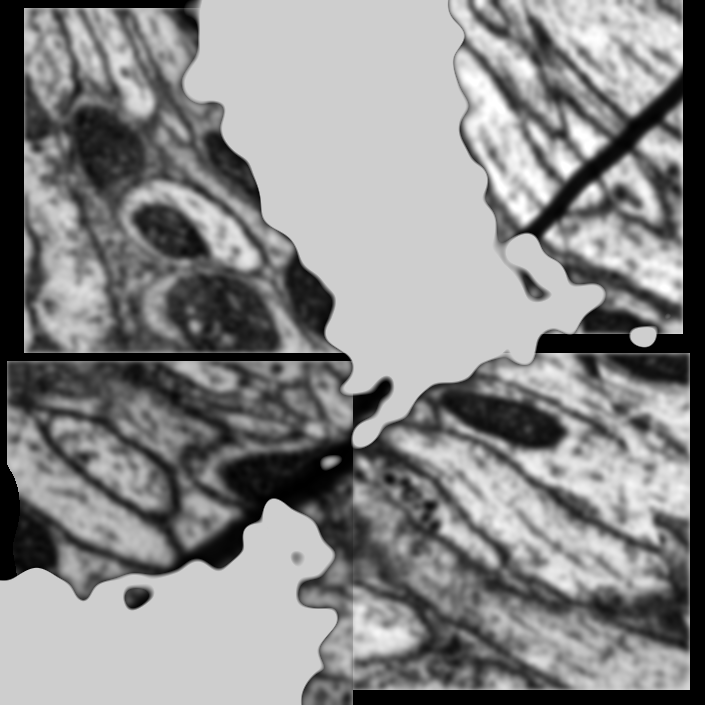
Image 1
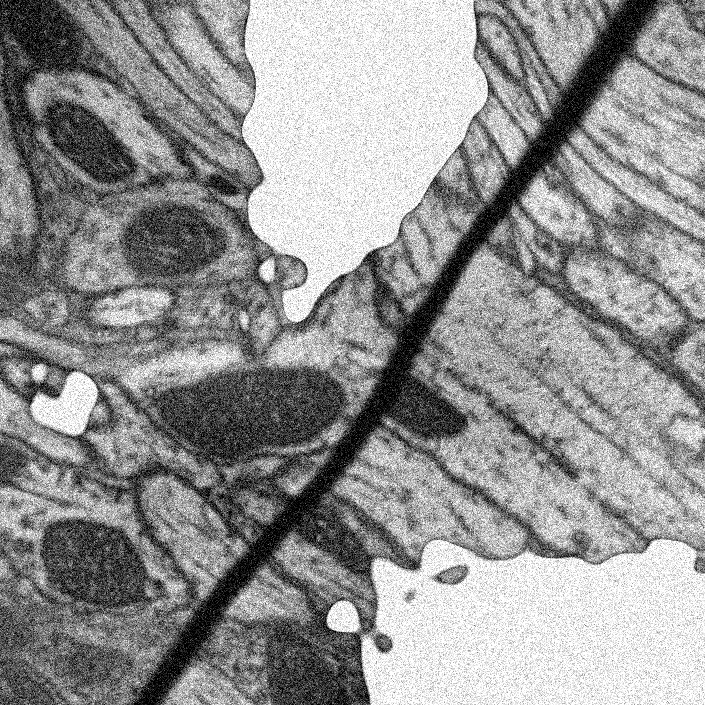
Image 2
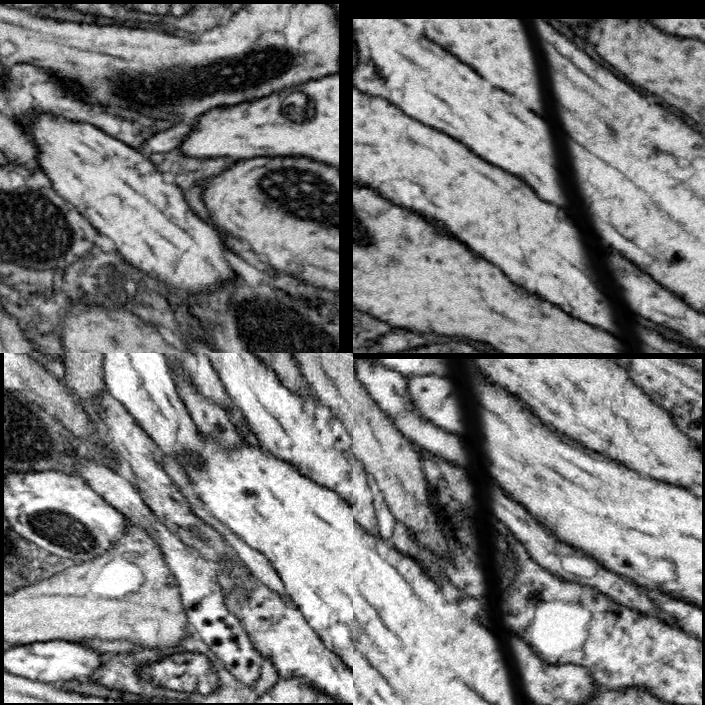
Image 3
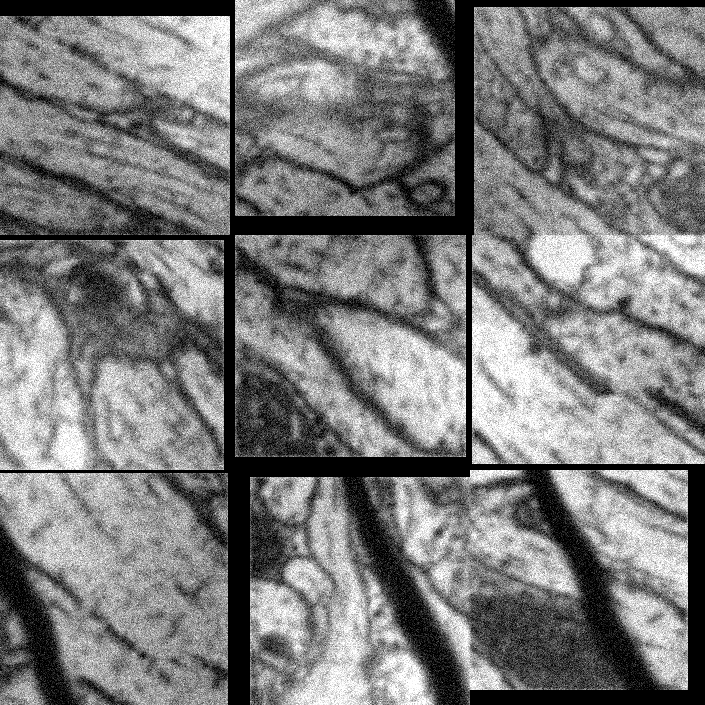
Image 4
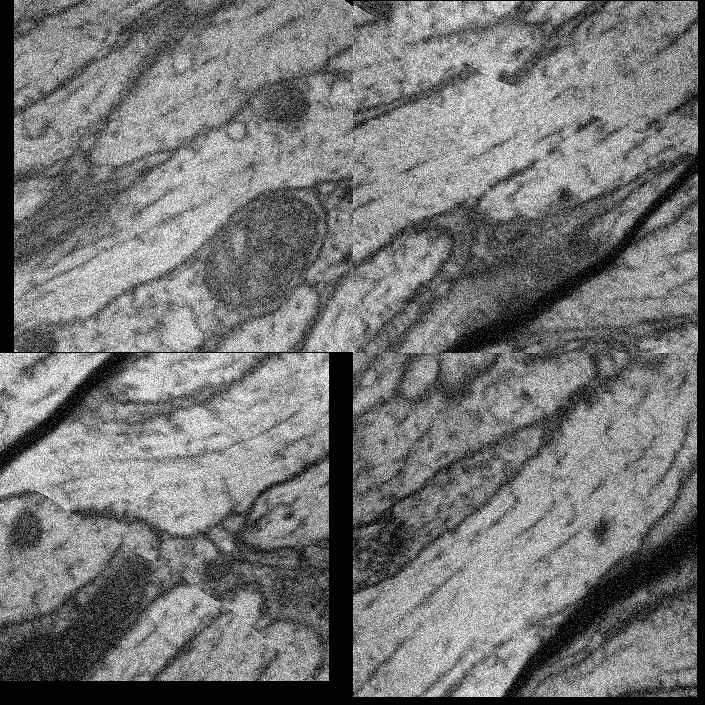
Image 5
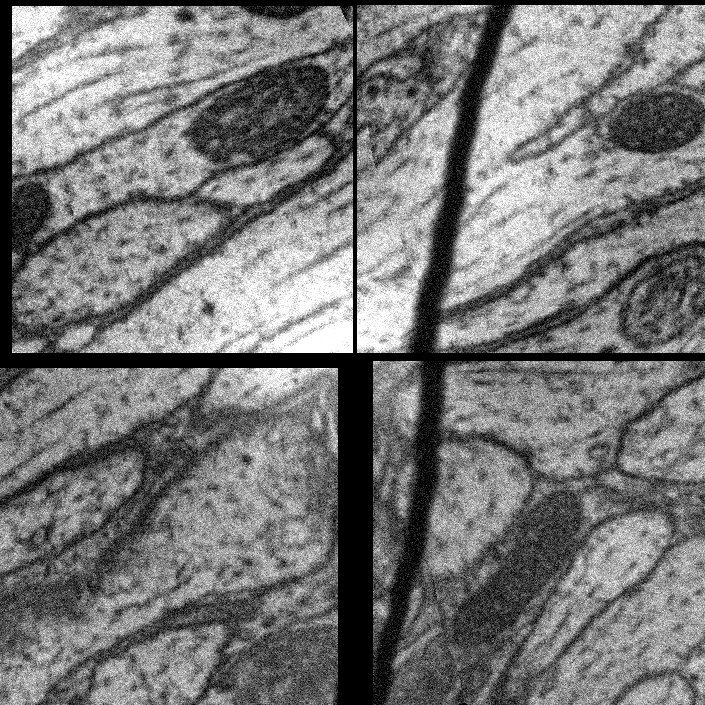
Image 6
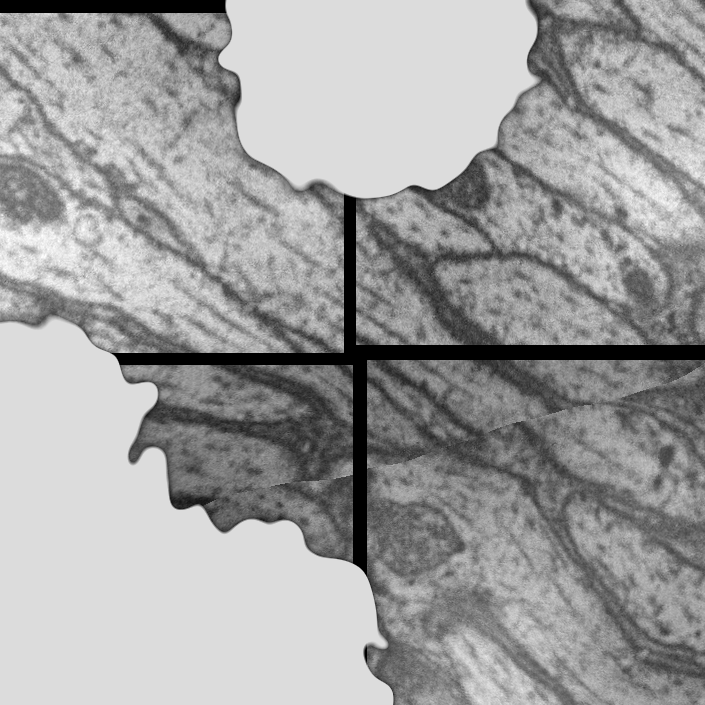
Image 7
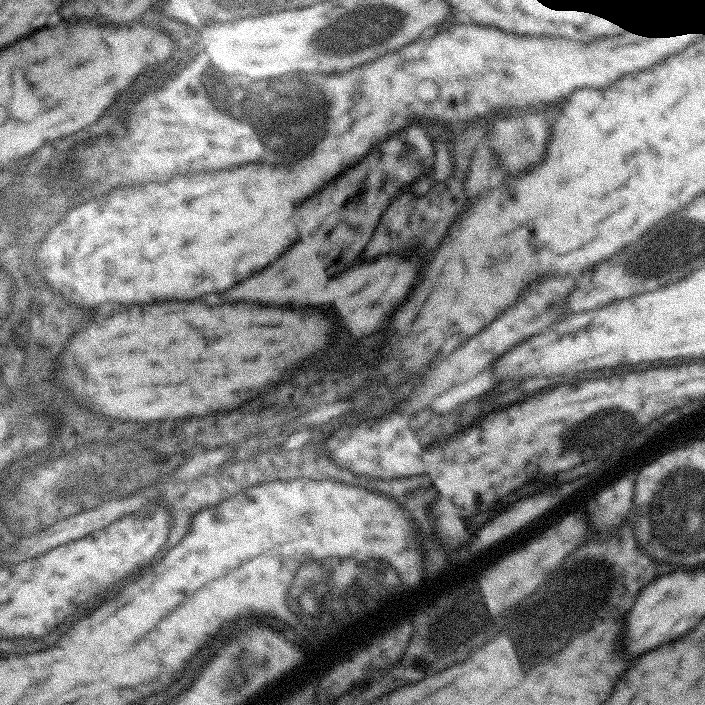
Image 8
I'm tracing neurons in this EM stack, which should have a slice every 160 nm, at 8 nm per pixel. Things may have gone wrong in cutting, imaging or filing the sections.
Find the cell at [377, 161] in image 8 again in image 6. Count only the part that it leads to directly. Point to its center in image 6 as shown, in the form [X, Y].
[247, 124]

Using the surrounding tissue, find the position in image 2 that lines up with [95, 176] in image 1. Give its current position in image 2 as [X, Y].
[32, 71]

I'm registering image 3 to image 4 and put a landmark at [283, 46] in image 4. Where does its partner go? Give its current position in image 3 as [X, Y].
[51, 647]

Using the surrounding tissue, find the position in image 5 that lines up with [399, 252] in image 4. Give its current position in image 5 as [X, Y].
[98, 128]

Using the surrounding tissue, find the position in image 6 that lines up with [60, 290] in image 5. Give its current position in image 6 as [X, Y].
[30, 147]

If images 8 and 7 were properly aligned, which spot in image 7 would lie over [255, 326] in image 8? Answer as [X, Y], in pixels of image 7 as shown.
[447, 261]

